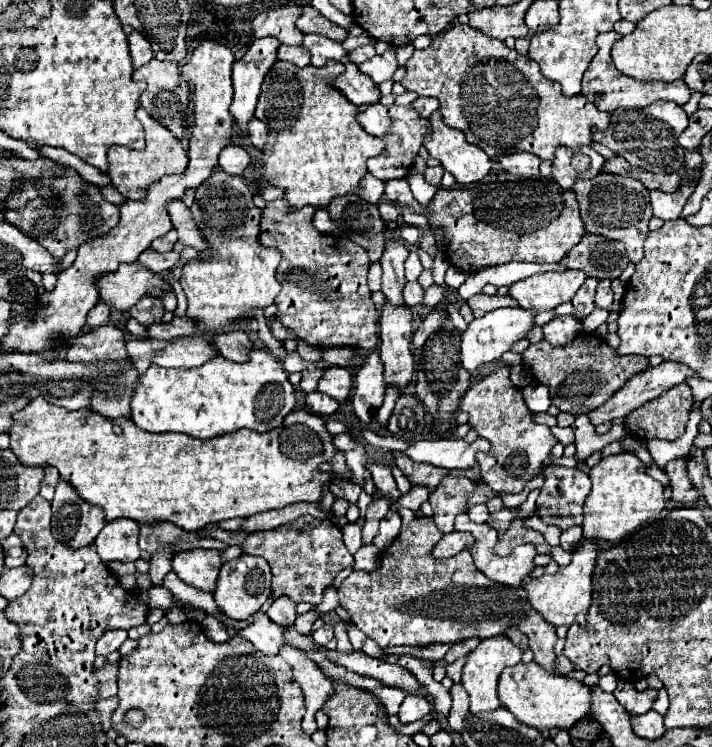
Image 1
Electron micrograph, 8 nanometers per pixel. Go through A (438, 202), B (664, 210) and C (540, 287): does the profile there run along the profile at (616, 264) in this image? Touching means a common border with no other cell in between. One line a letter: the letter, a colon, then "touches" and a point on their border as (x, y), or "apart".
A: touches (573, 245)
B: apart
C: touches (579, 270)

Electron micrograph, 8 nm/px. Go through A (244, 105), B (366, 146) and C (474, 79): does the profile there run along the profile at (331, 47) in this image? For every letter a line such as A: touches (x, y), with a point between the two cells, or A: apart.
A: apart
B: touches (325, 65)
C: apart

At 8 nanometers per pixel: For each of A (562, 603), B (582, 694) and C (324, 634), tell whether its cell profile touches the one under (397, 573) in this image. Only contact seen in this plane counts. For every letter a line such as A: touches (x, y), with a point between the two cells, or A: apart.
A: touches (535, 609)
B: touches (542, 666)
C: apart

